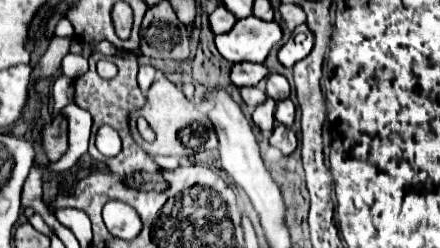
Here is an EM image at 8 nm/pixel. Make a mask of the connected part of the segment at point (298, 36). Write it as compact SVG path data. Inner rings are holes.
M306 24L296 26L294 32L292 32L292 36L290 36L290 40L278 52L280 64L286 66L286 68L294 66L296 62L300 62L312 50L312 44L314 44L314 36L308 30L308 26Z

